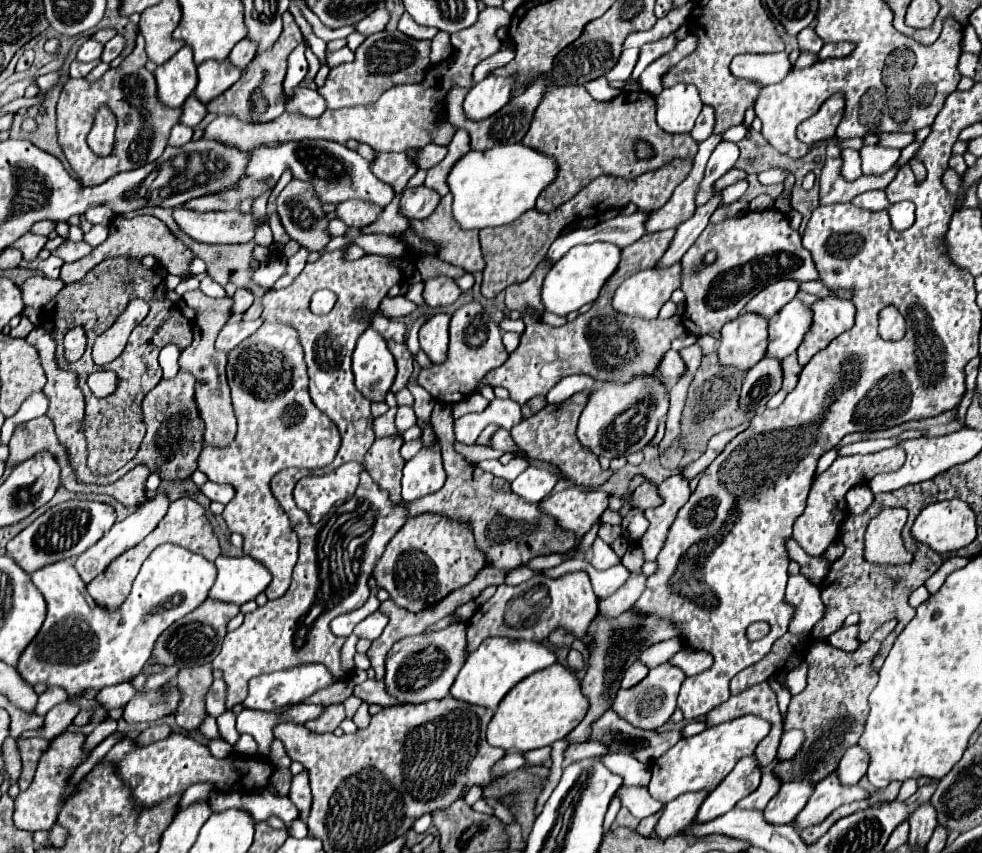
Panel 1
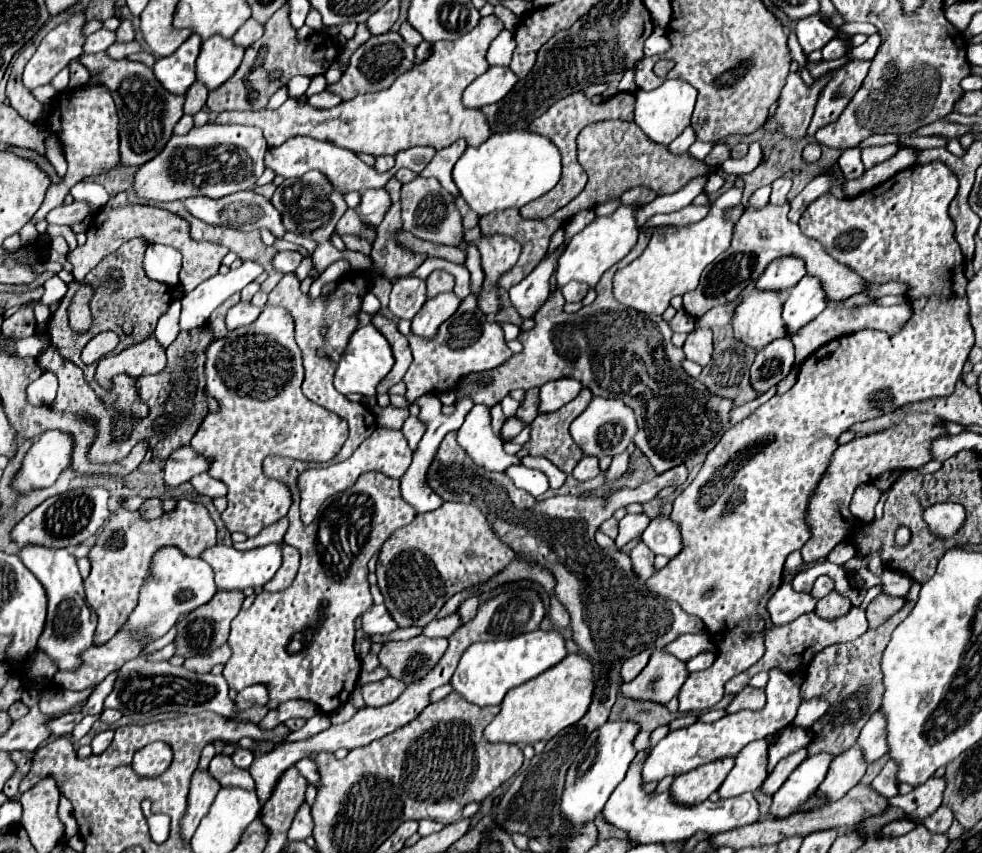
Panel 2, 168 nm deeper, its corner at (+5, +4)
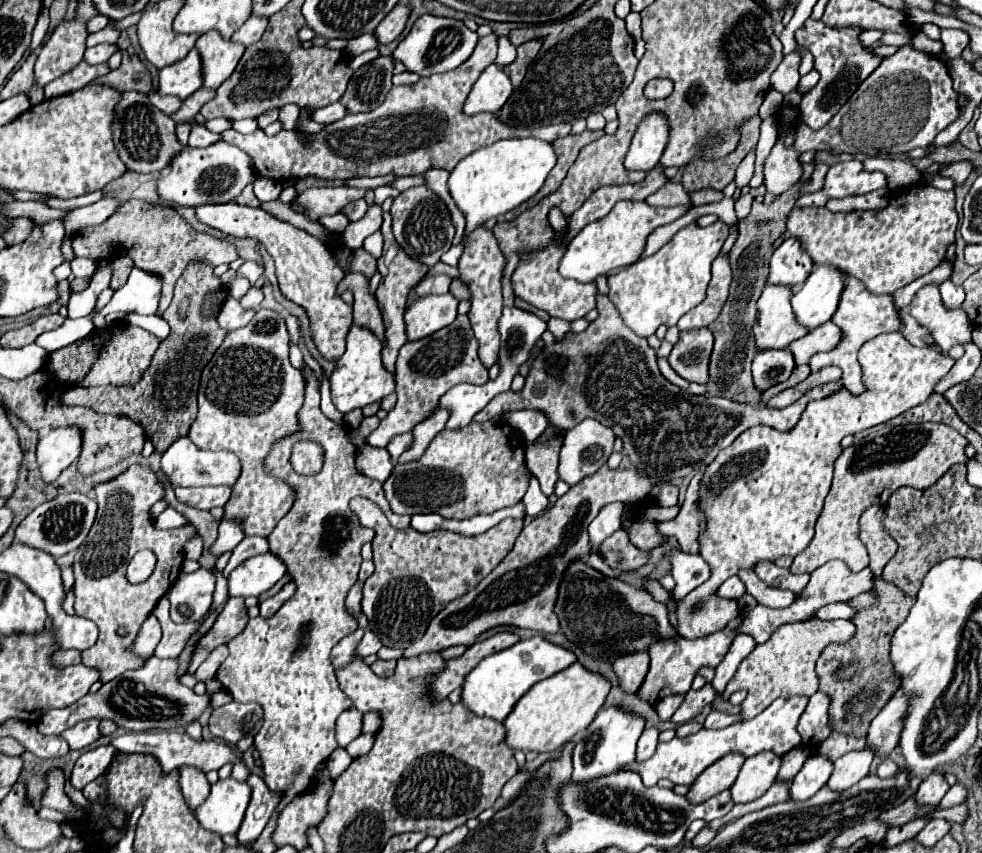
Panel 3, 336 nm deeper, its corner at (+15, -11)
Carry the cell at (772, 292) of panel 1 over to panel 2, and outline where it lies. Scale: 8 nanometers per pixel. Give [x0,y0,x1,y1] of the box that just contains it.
[757,256,807,290]

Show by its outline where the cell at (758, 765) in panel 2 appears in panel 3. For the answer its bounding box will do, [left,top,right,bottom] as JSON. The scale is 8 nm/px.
[729,753,781,803]

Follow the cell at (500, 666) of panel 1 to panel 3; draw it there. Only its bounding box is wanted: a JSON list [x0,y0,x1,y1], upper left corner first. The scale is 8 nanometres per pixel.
[461,635,577,721]

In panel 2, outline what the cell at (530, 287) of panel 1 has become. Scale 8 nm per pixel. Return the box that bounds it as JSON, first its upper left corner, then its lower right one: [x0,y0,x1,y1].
[475,230,733,474]

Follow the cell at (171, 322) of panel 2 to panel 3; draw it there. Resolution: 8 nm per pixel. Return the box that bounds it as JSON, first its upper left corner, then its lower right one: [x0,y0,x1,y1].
[127,315,169,341]

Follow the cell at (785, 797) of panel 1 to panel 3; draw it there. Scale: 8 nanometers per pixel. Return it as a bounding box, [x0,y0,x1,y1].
[789,755,833,801]

